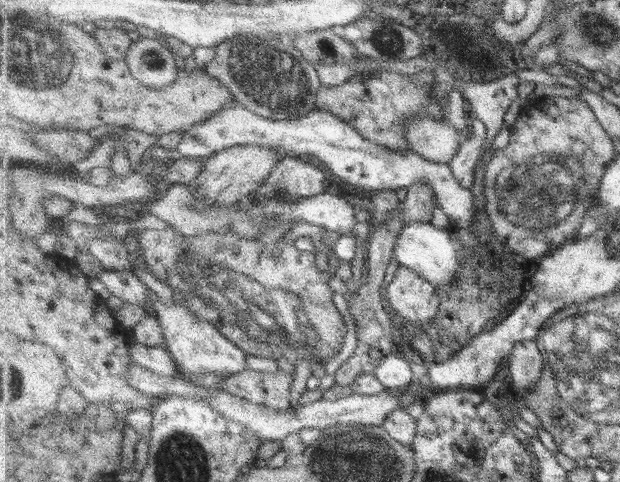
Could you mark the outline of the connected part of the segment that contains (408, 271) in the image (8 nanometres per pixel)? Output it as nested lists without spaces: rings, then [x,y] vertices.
[[[401,264],[387,287],[394,313],[428,327],[439,315],[441,299],[436,285],[415,269]]]

